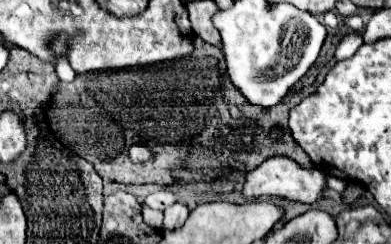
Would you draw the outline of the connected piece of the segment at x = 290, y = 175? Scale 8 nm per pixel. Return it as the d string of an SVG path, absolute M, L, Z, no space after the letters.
M278 155L278 157L266 159L260 167L256 167L254 171L250 171L246 175L242 195L246 199L258 199L262 195L274 195L274 197L282 197L282 199L298 201L298 203L316 203L318 197L322 195L324 185L326 185L324 177L326 177L326 173L316 169L316 167L314 169L304 169L296 161Z

